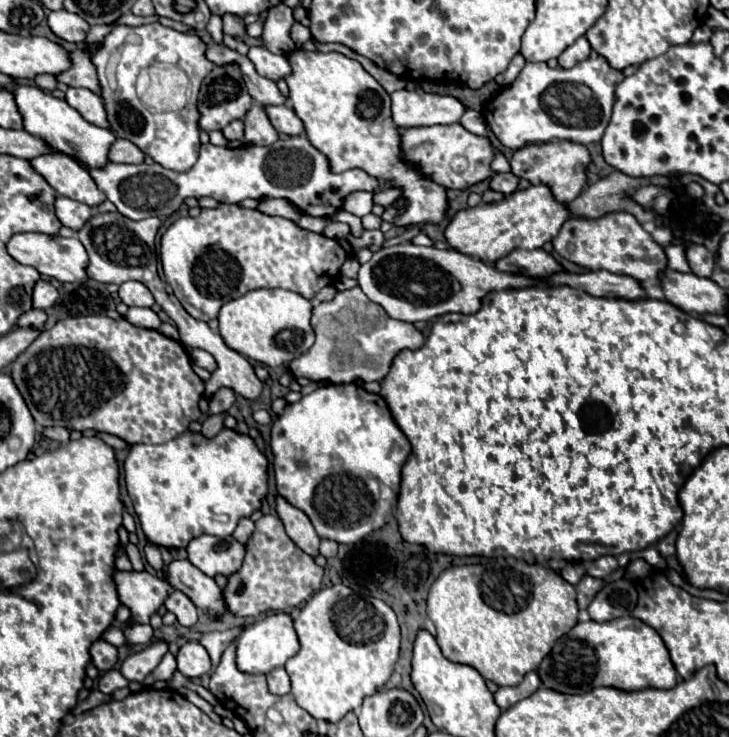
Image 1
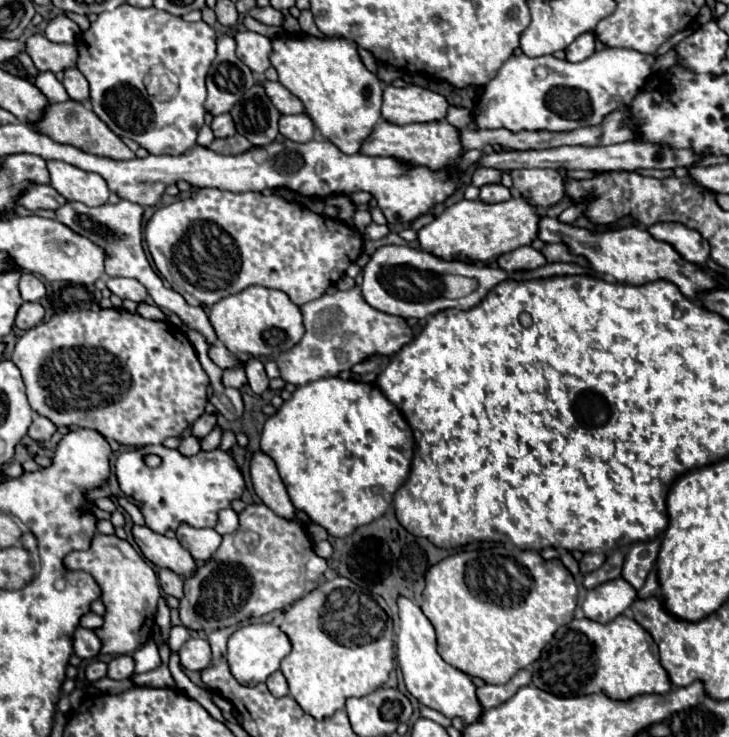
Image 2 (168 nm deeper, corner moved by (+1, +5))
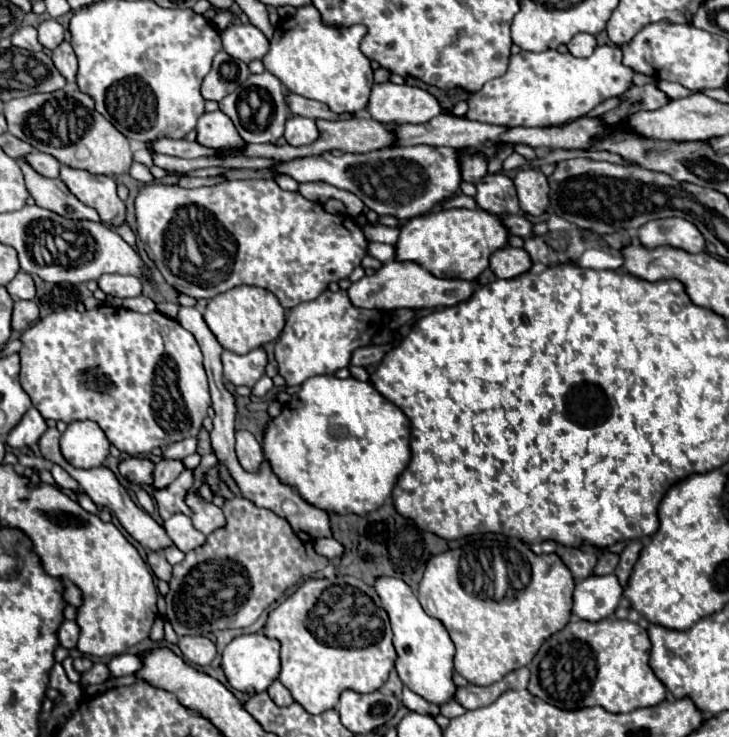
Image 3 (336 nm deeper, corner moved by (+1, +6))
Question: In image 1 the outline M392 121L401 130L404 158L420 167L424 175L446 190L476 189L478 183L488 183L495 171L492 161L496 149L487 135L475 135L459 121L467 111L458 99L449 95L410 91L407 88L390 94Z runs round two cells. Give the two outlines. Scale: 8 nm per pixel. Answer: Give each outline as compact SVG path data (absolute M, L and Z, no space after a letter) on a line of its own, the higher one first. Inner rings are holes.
M407 88L390 94L392 121L400 130L458 123L467 111L458 99L449 95L410 91Z
M460 123L452 125L434 125L401 130L404 158L420 167L424 175L438 182L446 190L476 189L478 183L488 183L495 171L492 161L496 149L487 135L475 135Z

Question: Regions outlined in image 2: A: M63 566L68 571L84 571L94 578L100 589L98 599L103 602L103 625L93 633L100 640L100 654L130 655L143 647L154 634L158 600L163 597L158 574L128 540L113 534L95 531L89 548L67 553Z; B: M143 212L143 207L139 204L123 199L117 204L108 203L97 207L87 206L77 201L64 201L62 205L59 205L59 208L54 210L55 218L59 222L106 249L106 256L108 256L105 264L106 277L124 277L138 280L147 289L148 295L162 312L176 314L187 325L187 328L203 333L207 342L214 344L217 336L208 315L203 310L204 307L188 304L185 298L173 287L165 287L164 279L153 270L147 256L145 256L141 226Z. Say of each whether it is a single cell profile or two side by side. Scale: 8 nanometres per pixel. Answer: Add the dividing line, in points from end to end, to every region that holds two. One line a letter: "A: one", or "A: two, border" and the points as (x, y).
A: one
B: one

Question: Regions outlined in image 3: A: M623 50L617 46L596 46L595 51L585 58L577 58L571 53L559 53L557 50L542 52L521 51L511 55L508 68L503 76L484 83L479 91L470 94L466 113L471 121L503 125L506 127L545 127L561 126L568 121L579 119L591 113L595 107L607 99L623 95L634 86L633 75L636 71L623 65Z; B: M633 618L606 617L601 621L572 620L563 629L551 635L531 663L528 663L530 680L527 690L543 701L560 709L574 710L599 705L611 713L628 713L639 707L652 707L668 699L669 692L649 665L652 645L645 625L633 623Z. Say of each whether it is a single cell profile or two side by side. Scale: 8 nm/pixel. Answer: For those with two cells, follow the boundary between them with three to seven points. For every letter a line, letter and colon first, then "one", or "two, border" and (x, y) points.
A: one
B: one

